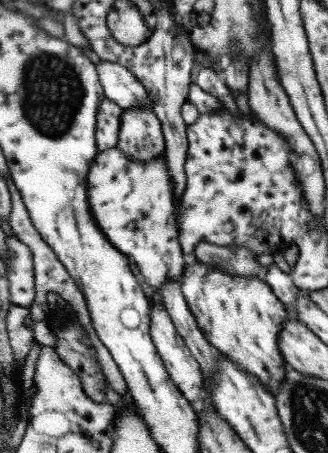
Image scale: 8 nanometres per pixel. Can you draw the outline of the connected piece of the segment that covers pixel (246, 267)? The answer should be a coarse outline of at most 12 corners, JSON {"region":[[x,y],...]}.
{"region":[[197,242],[191,257],[231,275],[263,278],[245,247]]}

